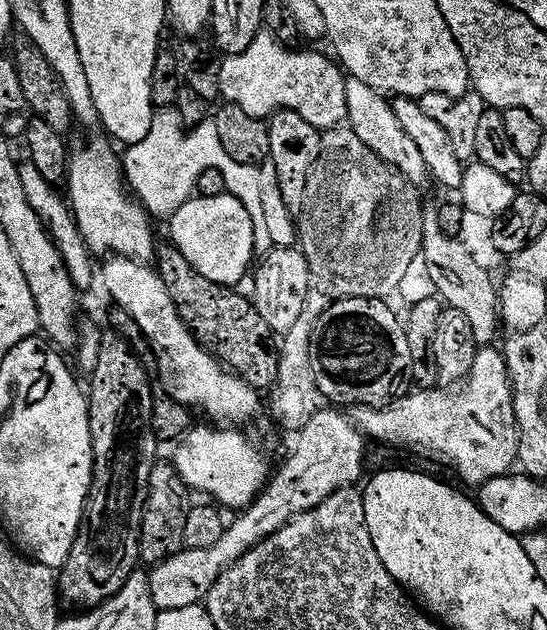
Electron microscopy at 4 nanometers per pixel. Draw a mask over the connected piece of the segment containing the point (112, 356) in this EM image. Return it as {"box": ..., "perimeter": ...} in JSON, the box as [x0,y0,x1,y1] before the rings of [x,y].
{"box":[57,329,158,609],"perimeter":[[[112,329],[101,331],[99,357],[91,372],[93,384],[87,387],[89,401],[89,432],[93,442],[93,480],[85,505],[83,522],[71,545],[67,561],[59,568],[57,593],[62,604],[70,603],[73,609],[97,607],[111,598],[127,581],[132,571],[138,570],[141,559],[141,522],[145,502],[149,496],[149,478],[153,464],[158,462],[158,432],[153,429],[153,387],[149,375],[141,364],[138,352],[129,346],[123,336]]]}

